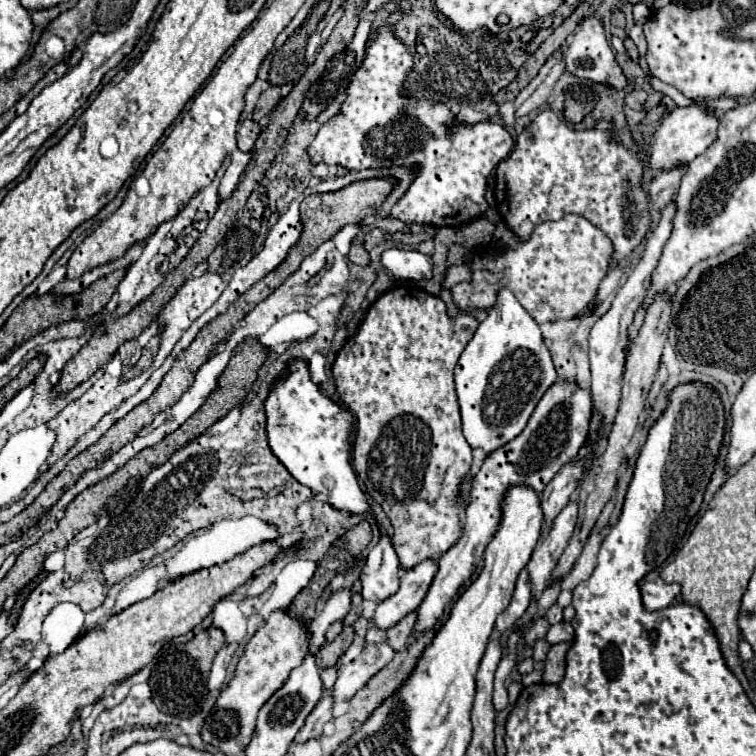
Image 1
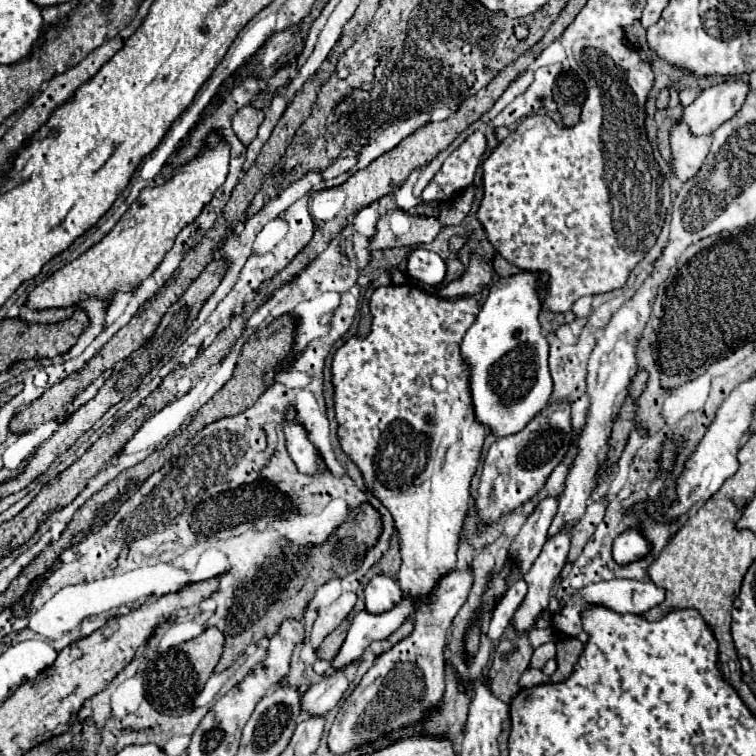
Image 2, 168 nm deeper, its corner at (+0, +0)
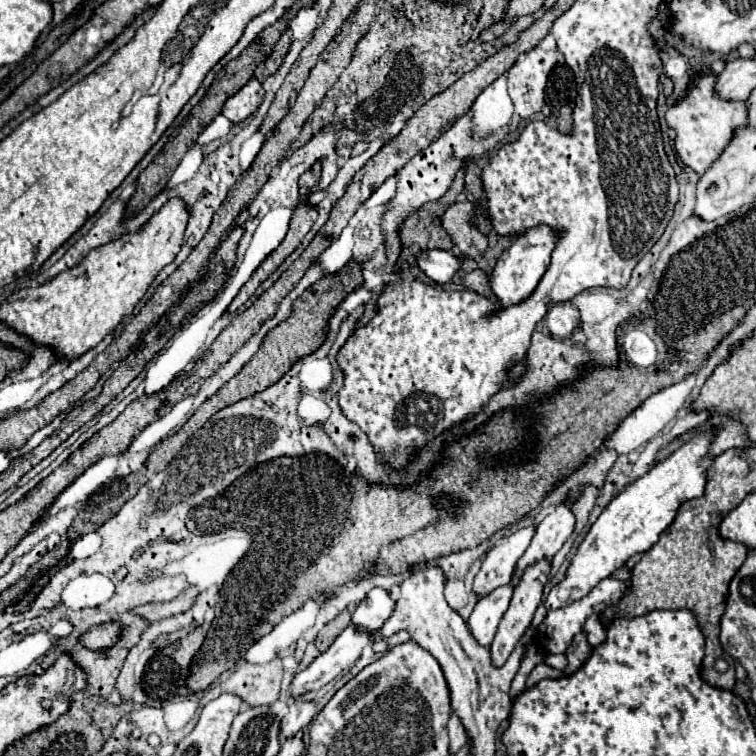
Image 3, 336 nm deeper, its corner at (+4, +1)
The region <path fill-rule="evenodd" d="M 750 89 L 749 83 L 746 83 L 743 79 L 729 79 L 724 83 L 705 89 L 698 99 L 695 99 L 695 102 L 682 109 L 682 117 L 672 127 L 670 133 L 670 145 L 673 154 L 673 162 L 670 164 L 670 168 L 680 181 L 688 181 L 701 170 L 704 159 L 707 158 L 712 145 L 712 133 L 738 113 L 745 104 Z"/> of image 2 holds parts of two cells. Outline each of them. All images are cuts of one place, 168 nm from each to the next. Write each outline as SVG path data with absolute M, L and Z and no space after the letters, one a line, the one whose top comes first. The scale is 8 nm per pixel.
M729 79L713 85L682 109L679 121L685 122L694 135L712 134L738 113L750 89L743 79Z
M678 121L670 133L673 162L672 173L682 182L701 170L712 145L713 135L694 135L685 122Z

